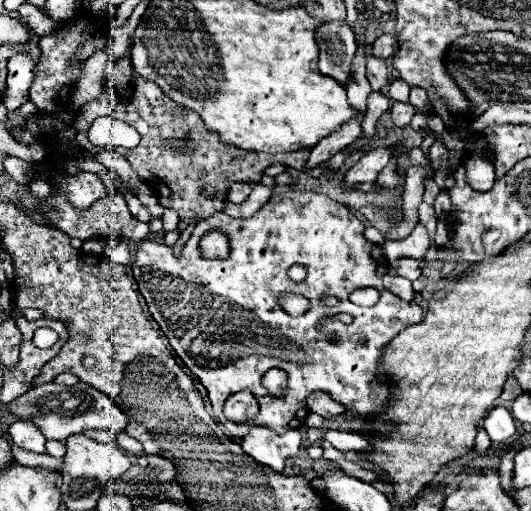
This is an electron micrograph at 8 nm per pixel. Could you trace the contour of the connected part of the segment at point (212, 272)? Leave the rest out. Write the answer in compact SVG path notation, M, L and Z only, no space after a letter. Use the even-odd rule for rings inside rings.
M280 191L274 193L268 203L256 211L248 219L232 219L226 213L214 213L208 219L198 221L196 229L192 231L192 237L184 243L178 257L172 255L168 245L156 243L152 239L146 239L140 243L132 273L138 283L140 293L144 295L148 309L154 317L154 321L160 325L164 335L168 337L172 349L178 353L178 357L186 363L186 367L202 381L202 385L208 391L208 397L214 407L216 419L226 427L226 431L234 439L242 439L248 433L250 425L262 425L278 435L302 427L304 421L292 421L302 415L306 415L306 395L312 391L326 391L336 399L340 405L344 405L348 411L354 411L362 417L374 417L388 409L388 401L392 395L392 385L376 373L376 367L382 359L382 349L395 338L402 329L423 319L424 311L414 301L402 301L390 291L382 287L382 277L386 273L386 263L376 257L386 257L382 247L370 243L364 237L366 225L344 205L338 203L326 195L318 193L298 193L298 191ZM218 229L230 237L230 257L228 259L216 259L208 261L202 259L198 253L198 241L206 231ZM290 265L302 265L308 273L308 277L302 283L294 283L286 271ZM358 287L374 287L380 291L380 301L370 307L356 307L350 303L350 293ZM284 293L300 293L312 301L310 311L302 317L290 317L280 305L280 295ZM326 295L336 295L342 299L340 307L328 307L324 305ZM336 313L350 313L354 321L350 325L344 325L342 321L328 321L322 331L316 331L316 323L326 315ZM270 367L284 367L288 371L288 393L284 399L276 399L266 393L262 387L262 375ZM250 389L254 397L260 403L260 415L248 423L248 425L234 425L222 415L222 405L228 395Z

